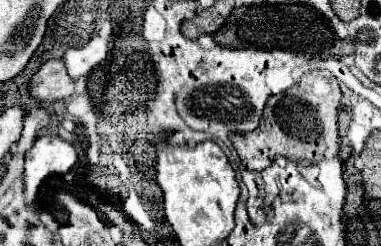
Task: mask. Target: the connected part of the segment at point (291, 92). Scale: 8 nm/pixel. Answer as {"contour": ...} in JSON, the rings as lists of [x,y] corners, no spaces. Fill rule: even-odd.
{"contour":[[[311,71],[301,77],[301,81],[287,89],[285,93],[269,97],[263,109],[261,123],[255,131],[229,133],[229,141],[235,147],[241,163],[247,169],[263,171],[275,155],[287,159],[309,159],[319,163],[323,157],[333,157],[339,153],[339,133],[337,133],[337,113],[341,107],[341,89],[337,79],[329,71]],[[327,97],[331,99],[331,123],[327,125]]]}

